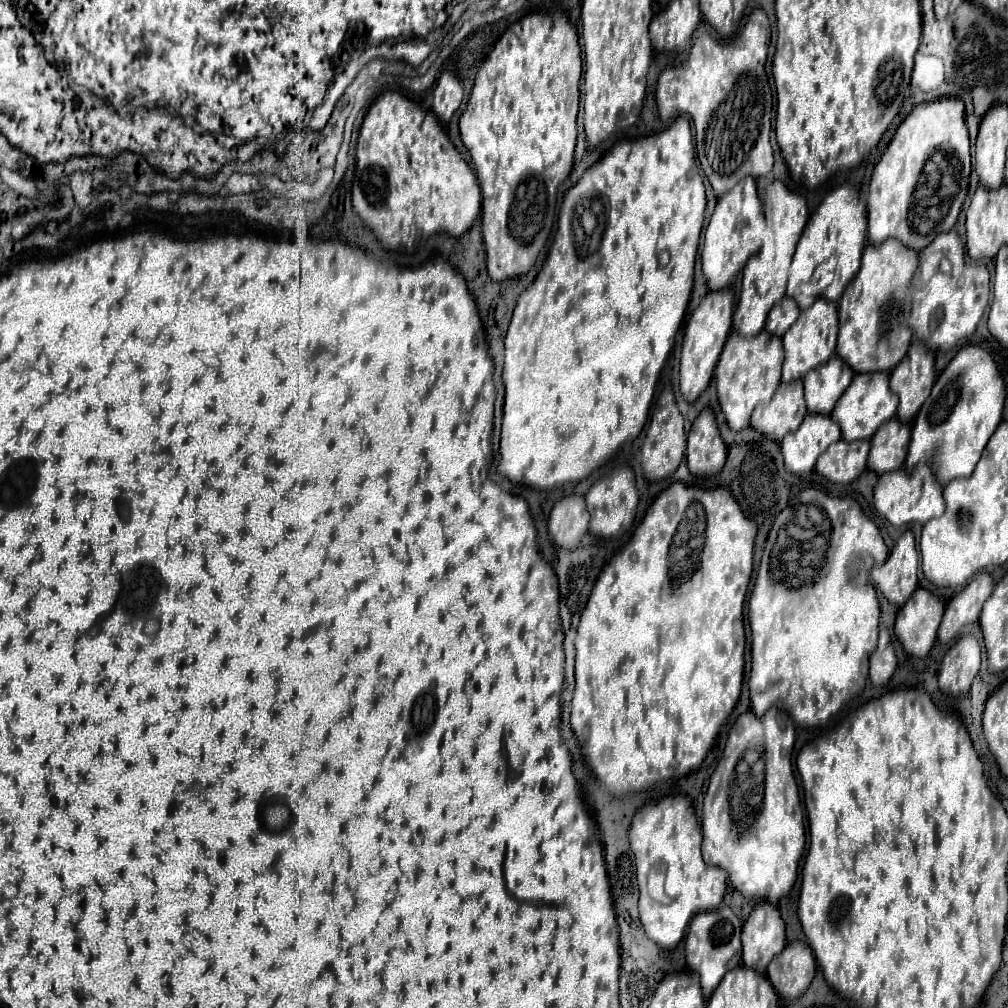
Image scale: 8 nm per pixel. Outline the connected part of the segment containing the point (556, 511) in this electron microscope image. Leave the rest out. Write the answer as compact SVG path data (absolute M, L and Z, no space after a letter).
M576 493L566 495L558 499L550 511L548 533L556 545L574 549L588 531L588 521L590 515L586 511L584 497Z

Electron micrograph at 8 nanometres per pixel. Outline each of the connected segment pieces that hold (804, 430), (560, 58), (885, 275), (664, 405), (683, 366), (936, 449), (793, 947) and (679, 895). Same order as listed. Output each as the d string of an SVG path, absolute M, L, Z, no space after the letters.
M808 413L802 425L794 433L788 433L780 443L786 469L796 475L812 471L820 453L838 439L840 425L830 415Z
M562 11L528 13L510 25L474 77L468 105L460 117L460 137L470 151L482 189L482 235L488 275L494 281L524 275L536 263L552 231L558 183L568 177L574 161L580 77L578 35Z
M896 239L880 245L868 243L862 251L860 271L838 301L839 331L836 355L856 373L892 371L912 343L908 313L912 311L912 279L918 269L918 253Z
M664 387L660 397L654 403L650 423L646 429L646 437L640 449L640 459L642 459L642 469L650 481L660 481L674 473L682 461L686 449L686 433L684 433L684 419L676 407L676 399L672 393L672 387Z
M730 289L710 291L698 305L698 309L690 315L682 341L682 359L680 359L680 391L686 401L694 401L706 387L714 373L716 361L726 343L734 311L734 295Z
M964 345L940 373L928 401L914 419L906 469L912 469L922 459L930 459L942 485L956 477L968 477L976 467L988 437L1002 421L1004 397L1004 379L992 355L978 345Z
M794 941L770 961L766 973L776 993L780 993L784 999L796 999L814 979L814 971L816 961L812 949L806 943Z
M682 793L660 799L656 803L648 803L642 809L638 809L628 829L628 841L636 857L636 879L640 889L638 909L640 909L640 921L644 925L644 931L656 945L664 949L674 949L686 933L688 919L704 911L714 911L722 903L726 885L728 885L728 875L720 867L704 865L702 853L700 853L702 829L698 825L692 801Z

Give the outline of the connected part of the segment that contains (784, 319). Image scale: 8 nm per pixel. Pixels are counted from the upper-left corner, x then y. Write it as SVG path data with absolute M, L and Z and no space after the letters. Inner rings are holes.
M782 297L782 299L770 309L764 329L782 337L782 335L786 333L786 329L798 319L798 315L800 315L798 303L796 303L792 297Z

